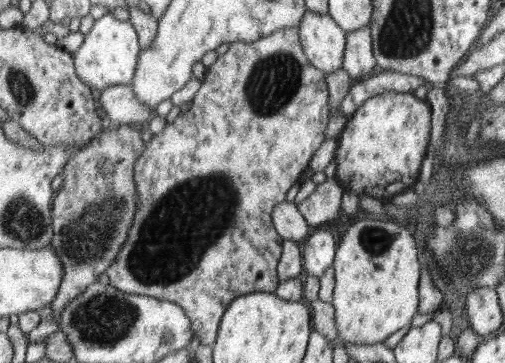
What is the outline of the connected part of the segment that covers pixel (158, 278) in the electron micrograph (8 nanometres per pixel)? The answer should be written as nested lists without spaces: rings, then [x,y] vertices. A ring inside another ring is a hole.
[[[297,27],[276,31],[274,35],[253,42],[230,43],[227,52],[219,55],[215,63],[206,69],[204,80],[192,100],[191,108],[185,113],[180,113],[171,124],[167,123],[161,133],[153,135],[147,142],[146,150],[138,159],[137,166],[134,167],[134,180],[137,182],[138,189],[138,211],[135,212],[129,239],[106,272],[109,276],[109,284],[123,293],[157,297],[159,300],[181,305],[191,319],[195,336],[199,338],[200,344],[213,346],[213,343],[217,342],[222,316],[226,314],[226,309],[235,299],[253,292],[273,293],[277,288],[277,260],[282,256],[283,238],[273,228],[273,206],[278,206],[285,201],[287,190],[301,178],[301,174],[309,166],[309,160],[314,158],[318,148],[327,139],[325,130],[329,120],[330,90],[326,84],[326,73],[315,68],[310,58],[306,56],[305,50],[301,50]]]

